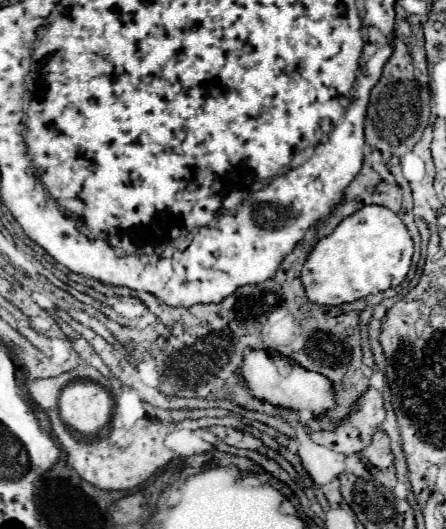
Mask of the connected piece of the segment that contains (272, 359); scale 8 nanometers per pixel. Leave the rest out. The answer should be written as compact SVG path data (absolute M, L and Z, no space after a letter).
M250 350L240 366L240 378L254 398L268 402L278 408L288 408L294 412L310 412L312 416L322 416L336 406L336 388L332 380L320 372L308 370L294 360L270 352L270 350Z

